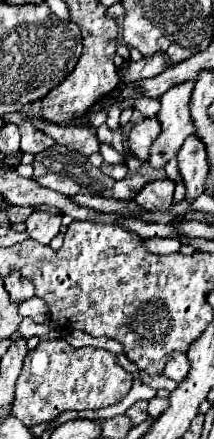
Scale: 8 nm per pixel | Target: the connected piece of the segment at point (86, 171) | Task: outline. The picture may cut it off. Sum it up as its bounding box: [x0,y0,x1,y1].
[33,144,147,200]

